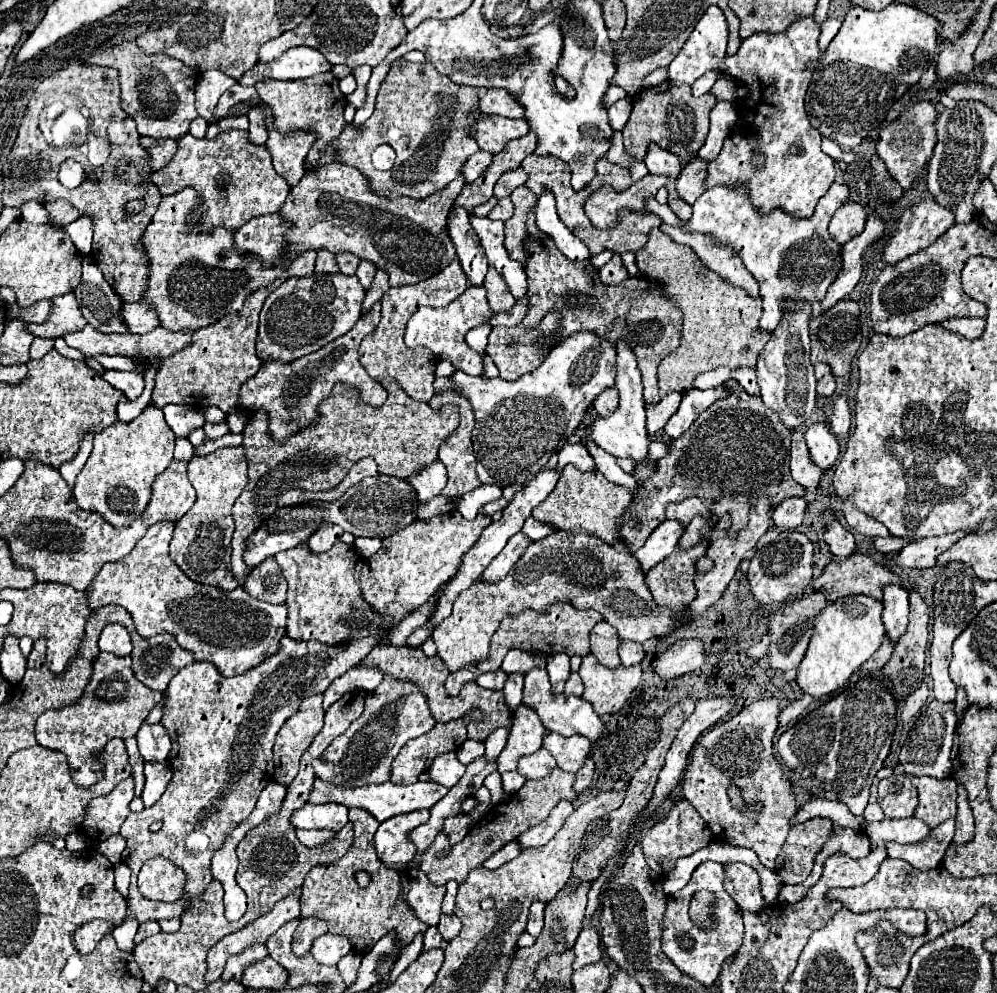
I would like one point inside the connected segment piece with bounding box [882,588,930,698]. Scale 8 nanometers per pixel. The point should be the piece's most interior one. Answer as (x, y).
(904, 669)

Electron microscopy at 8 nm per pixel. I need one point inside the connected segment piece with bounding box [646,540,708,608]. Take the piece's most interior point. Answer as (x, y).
(671, 581)

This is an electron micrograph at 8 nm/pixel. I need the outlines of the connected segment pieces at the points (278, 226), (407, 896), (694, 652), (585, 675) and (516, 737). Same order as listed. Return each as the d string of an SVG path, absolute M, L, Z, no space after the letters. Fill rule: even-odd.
M280 214L252 218L248 224L234 232L234 252L256 256L258 260L262 260L264 268L278 266L286 260L286 228L288 224Z
M422 872L402 874L402 896L410 904L414 914L428 926L438 924L444 894L446 888L434 886Z
M678 640L656 658L652 670L662 678L672 680L698 670L704 664L704 658L706 650L700 640Z
M588 654L582 658L578 674L584 682L582 698L594 706L598 716L604 716L616 714L626 704L632 690L640 684L642 668L640 664L628 668L604 668L592 654Z
M521 704L513 713L508 744L498 758L498 772L516 770L520 756L532 754L542 746L544 731L536 712Z

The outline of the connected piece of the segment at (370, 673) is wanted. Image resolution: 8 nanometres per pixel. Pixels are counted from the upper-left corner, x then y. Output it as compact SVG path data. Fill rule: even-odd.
M358 666L358 668L352 668L350 672L346 672L344 676L336 678L328 690L324 692L324 700L322 700L322 706L324 706L324 712L336 702L340 700L346 692L352 692L352 690L366 690L366 692L372 692L380 682L382 682L382 672L376 670L374 666Z

